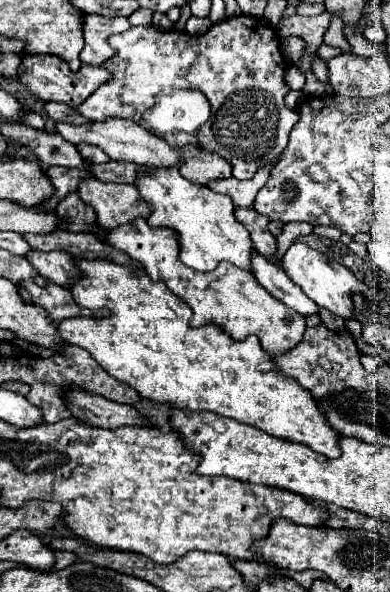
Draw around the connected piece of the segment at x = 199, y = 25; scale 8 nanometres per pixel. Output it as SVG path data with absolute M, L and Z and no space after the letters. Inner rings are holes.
M189 18L185 32L189 32L189 34L205 34L209 28L211 28L209 18Z

